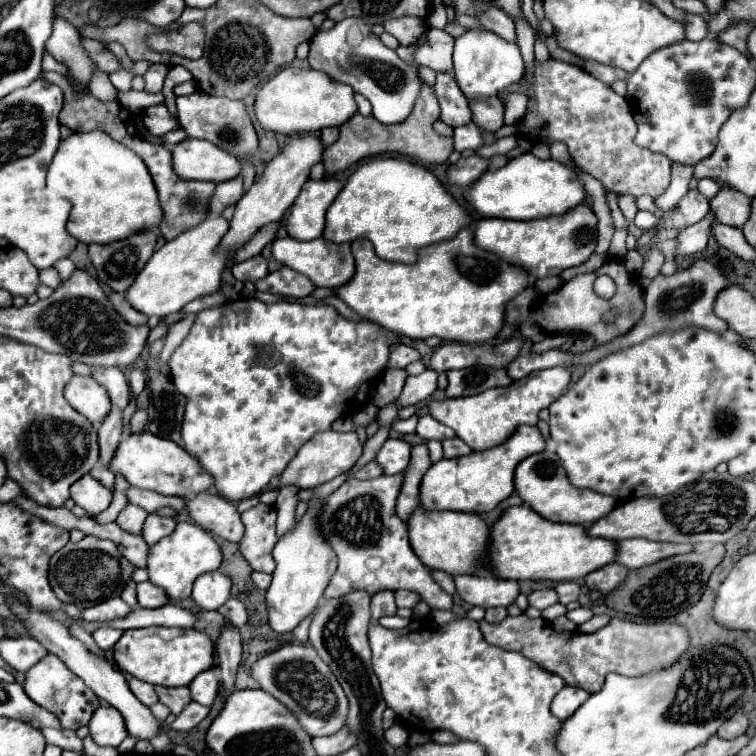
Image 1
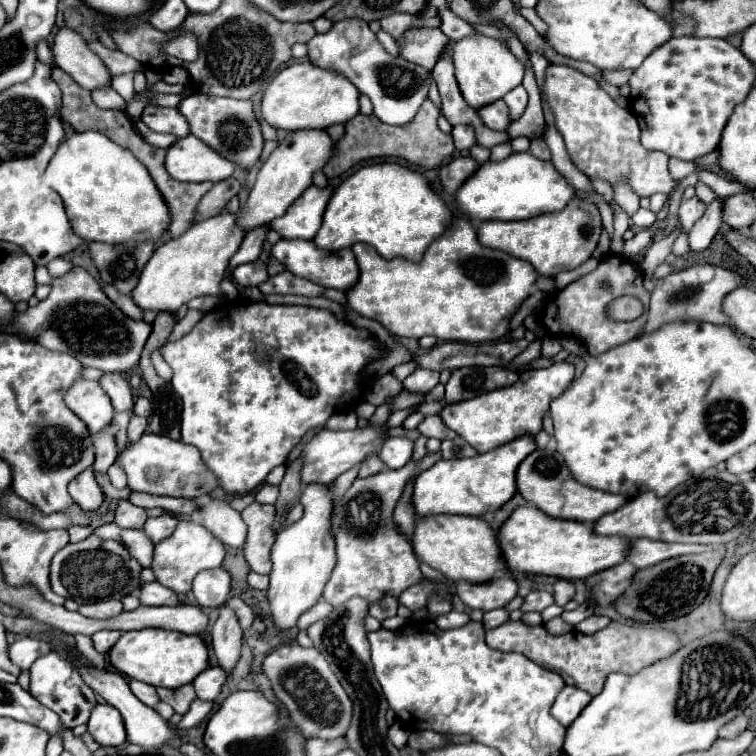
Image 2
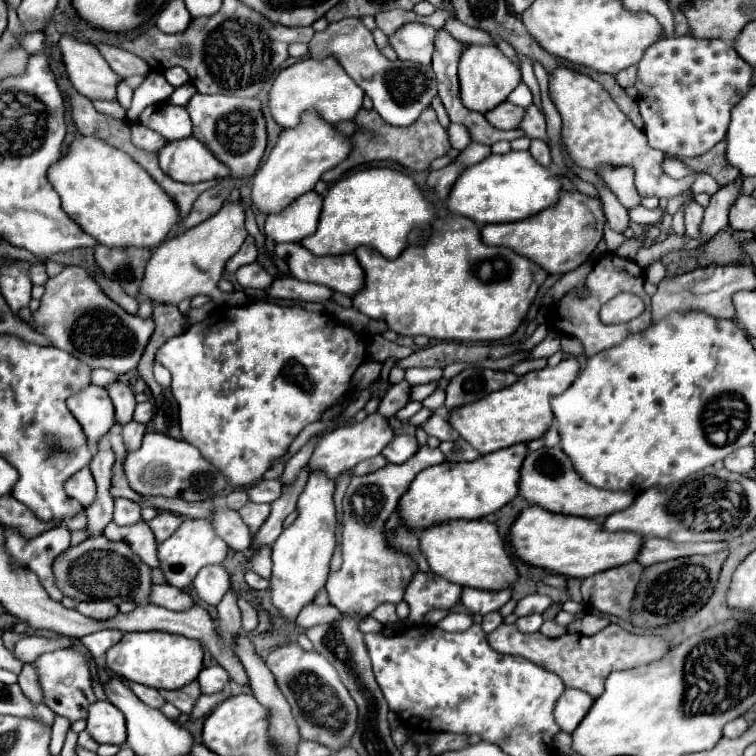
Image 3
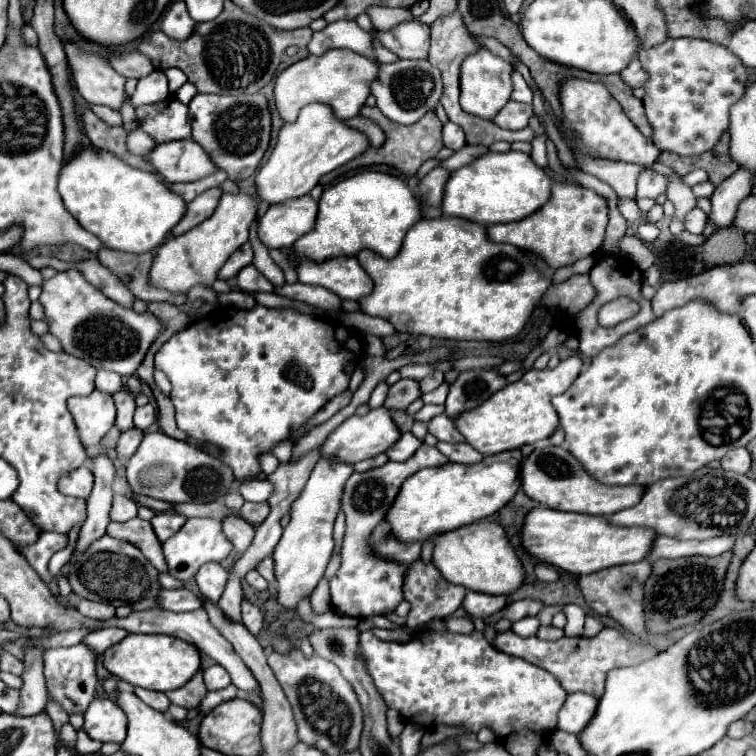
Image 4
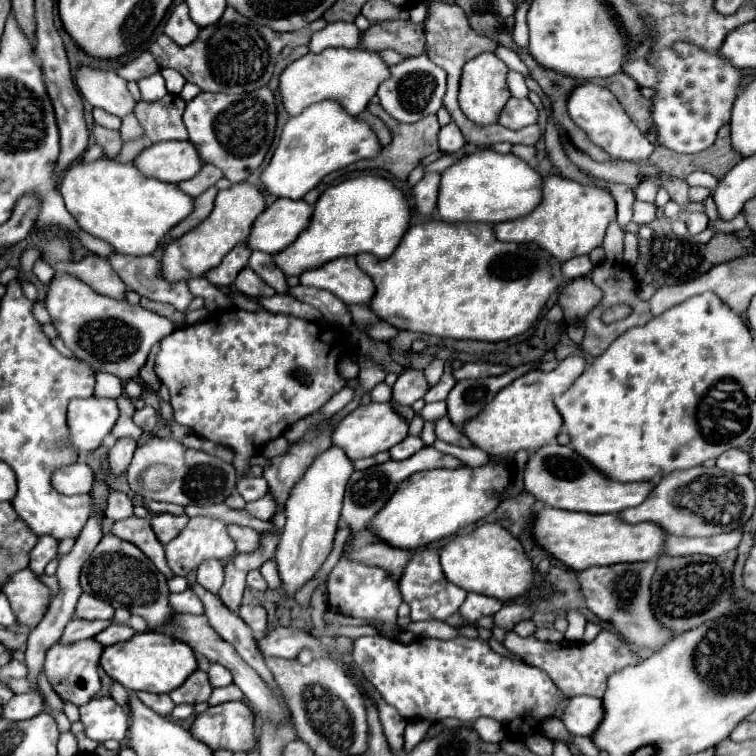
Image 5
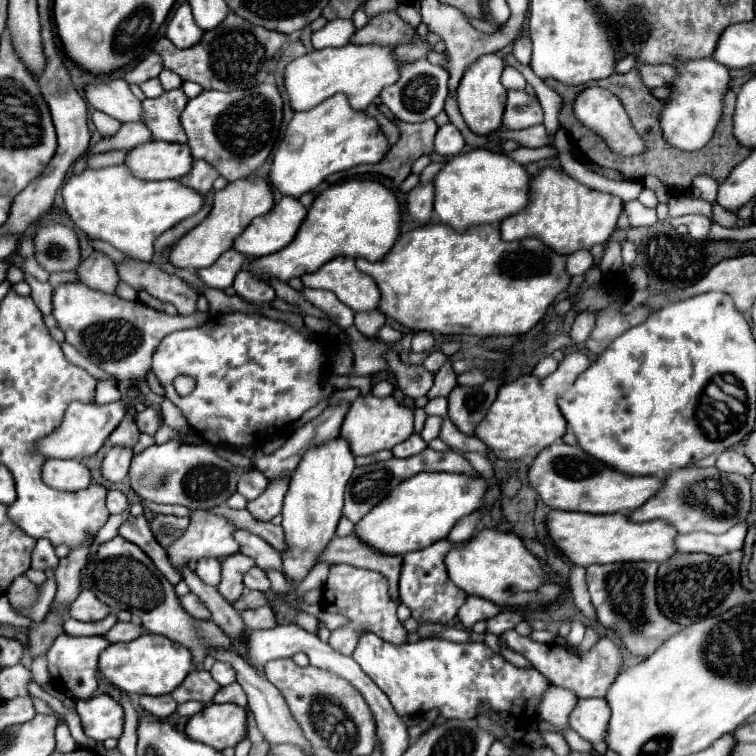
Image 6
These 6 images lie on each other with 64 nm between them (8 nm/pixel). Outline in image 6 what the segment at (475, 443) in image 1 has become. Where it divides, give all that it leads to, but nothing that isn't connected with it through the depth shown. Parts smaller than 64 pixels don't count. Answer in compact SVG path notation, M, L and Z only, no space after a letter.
M576 352L568 354L558 364L558 368L546 378L526 374L504 384L492 408L488 410L488 416L484 416L480 428L476 428L476 436L484 440L484 444L496 458L504 460L534 458L546 446L560 442L566 432L566 420L556 404L556 398L558 394L562 394L562 390L568 390L570 384L574 384L576 376L580 376L580 372L584 372L588 366L590 366L588 356Z

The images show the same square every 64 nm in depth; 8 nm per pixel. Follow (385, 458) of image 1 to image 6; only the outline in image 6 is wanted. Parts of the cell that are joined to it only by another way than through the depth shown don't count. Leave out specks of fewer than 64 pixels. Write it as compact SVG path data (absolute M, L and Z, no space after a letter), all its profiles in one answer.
M412 434L408 440L404 440L404 442L400 442L398 446L394 446L394 448L392 448L392 454L394 454L396 458L410 458L410 456L422 452L424 448L426 448L426 442L424 442L418 434Z

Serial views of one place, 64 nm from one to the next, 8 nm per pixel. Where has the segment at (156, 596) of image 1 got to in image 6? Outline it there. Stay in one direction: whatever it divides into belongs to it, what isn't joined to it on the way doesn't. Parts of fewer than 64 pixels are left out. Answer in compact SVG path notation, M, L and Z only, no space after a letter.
M188 592L186 596L178 596L178 600L180 600L180 606L182 606L190 616L194 616L194 618L198 618L198 620L210 620L208 608L206 608L206 606L200 602L200 598L194 596L192 592Z

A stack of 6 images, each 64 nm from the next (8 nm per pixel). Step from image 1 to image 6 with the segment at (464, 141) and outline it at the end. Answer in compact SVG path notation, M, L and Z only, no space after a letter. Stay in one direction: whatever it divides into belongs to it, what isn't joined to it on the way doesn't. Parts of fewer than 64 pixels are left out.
M446 124L438 130L434 148L436 148L436 154L440 154L440 156L454 156L454 154L462 152L464 138L454 124Z

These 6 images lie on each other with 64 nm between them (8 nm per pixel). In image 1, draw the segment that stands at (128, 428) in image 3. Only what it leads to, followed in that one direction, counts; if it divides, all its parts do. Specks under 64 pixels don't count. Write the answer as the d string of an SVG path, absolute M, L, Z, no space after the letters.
M136 410L134 412L134 416L130 420L130 428L132 428L134 434L140 434L142 432L142 428L146 424L146 418L148 418L148 410Z

